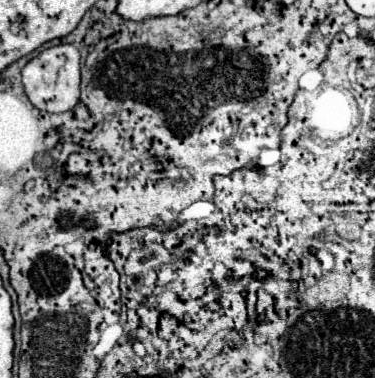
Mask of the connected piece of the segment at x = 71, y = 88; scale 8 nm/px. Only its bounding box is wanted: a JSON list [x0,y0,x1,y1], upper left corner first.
[23,44,79,112]

